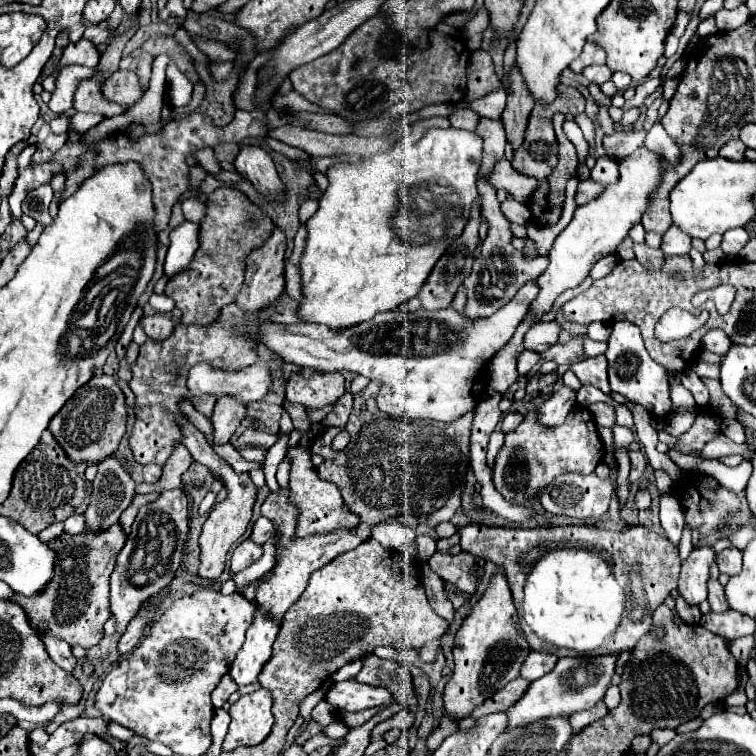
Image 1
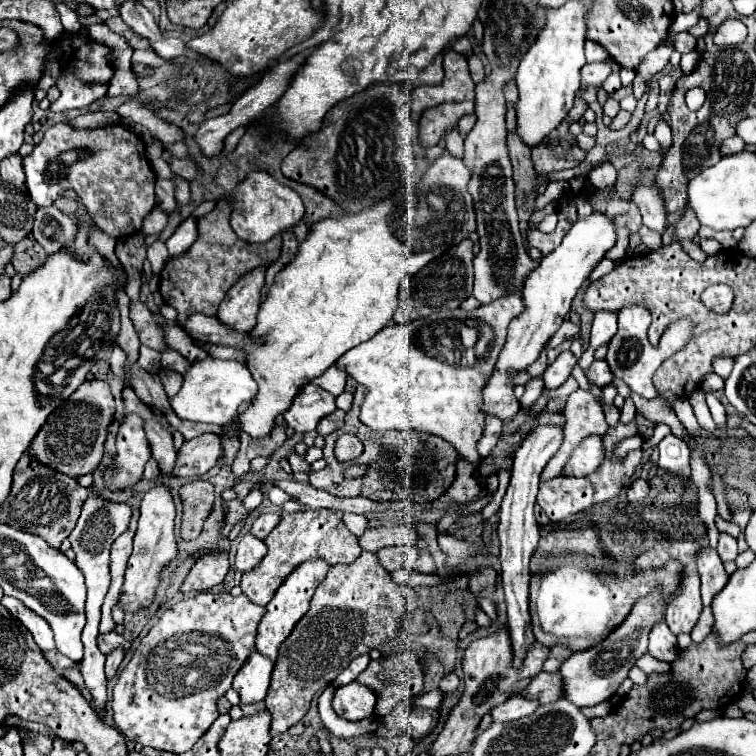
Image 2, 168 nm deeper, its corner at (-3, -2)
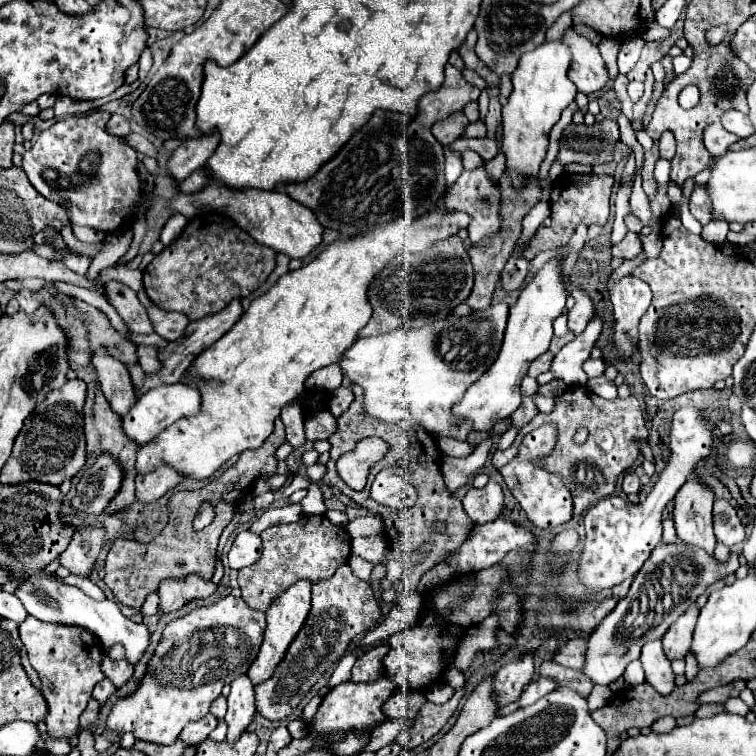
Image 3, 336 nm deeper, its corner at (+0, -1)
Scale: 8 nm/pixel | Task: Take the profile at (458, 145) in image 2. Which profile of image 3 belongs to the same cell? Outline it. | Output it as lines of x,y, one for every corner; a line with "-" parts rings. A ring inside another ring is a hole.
467,149
461,153
461,159
463,159
463,167
465,169
475,169
479,165
483,165
483,159
479,157
479,153
475,153
473,149

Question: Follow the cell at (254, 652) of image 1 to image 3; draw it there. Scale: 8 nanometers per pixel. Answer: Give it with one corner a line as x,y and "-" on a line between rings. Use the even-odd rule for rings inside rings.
249,675
237,677
231,683
231,693
227,697
229,709
225,715
225,721
229,725
229,733
227,733
227,741
235,741
235,737
239,737
239,733
243,733
247,729
247,725
251,723
253,715
255,715
255,685
249,679

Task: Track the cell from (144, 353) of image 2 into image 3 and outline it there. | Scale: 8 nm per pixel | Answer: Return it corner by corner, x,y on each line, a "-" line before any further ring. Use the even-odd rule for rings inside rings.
173,383
173,385
161,385
157,389
147,391
137,405
129,411
127,417
123,417
123,429
129,439
133,439
137,445
149,443
153,437
157,437
163,429
179,421
181,417
195,417
201,409
201,393
197,387
187,383

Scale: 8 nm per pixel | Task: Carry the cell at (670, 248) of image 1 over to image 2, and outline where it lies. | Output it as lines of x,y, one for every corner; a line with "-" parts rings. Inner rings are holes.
686,210
686,214
682,216
682,220
676,224
676,236
678,240
686,240
686,238
694,238
696,232
700,228
700,222
694,214
694,210

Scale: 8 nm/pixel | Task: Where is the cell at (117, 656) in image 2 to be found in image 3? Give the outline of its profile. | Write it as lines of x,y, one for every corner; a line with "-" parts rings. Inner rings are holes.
103,679
103,681
99,681
97,685
95,685
95,689
93,689
93,697
103,705
107,699
109,699
109,695
115,691
115,685
113,685
113,681
111,679

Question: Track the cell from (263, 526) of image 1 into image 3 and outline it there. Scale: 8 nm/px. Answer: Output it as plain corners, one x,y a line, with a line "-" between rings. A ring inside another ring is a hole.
293,503
293,505
287,505
287,507
279,507
279,509
267,509
267,511
257,519
257,521
251,523
249,531
259,535
259,533
265,531
267,527
299,521
301,515
303,515
303,511
301,511
301,505
299,505
299,503

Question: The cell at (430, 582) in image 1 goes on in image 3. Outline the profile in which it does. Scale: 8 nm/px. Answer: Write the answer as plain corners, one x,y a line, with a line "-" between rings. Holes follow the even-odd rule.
379,515
357,517
357,519
349,521
349,525
345,529
351,537
369,537
369,535
383,535
385,533
385,525

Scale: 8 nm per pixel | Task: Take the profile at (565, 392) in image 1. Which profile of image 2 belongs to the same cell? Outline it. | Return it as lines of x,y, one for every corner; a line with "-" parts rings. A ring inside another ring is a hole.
540,426
532,434
524,436
524,442
516,450
514,462
512,462
512,476
510,486
506,490
506,496
502,500
500,508
500,524
498,524
498,538
500,538
500,562
502,562
502,582
504,582
504,594
508,602
508,634
514,650
514,666
522,666
526,650
534,644
532,636
532,624
530,624
530,608
528,608
528,596
530,596
530,558
538,548
540,540
540,528
534,516
534,502
540,482
540,472
548,464
548,460
558,452
562,444
562,430
558,426

